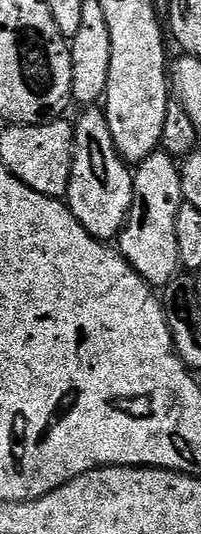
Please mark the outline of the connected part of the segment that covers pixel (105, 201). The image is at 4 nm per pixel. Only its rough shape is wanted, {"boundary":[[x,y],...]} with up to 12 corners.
{"boundary":[[107,116],[75,128],[65,202],[94,239],[118,240],[135,176]]}

